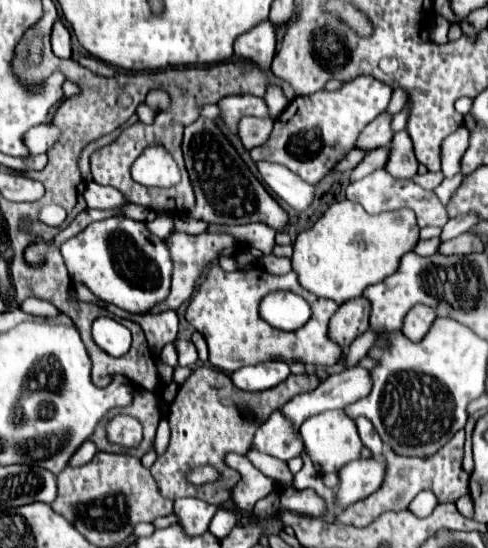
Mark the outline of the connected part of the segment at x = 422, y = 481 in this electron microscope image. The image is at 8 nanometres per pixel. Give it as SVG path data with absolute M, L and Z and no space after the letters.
M459 430L439 452L435 452L431 456L411 458L411 456L399 456L395 452L387 452L385 454L387 476L385 476L383 486L377 492L373 492L371 496L337 512L337 522L351 524L351 526L367 526L367 524L371 524L371 520L379 518L383 512L405 510L409 506L409 502L421 490L431 490L439 502L457 502L461 496L467 496L469 494L469 474L461 468L463 444L465 444L465 432Z

